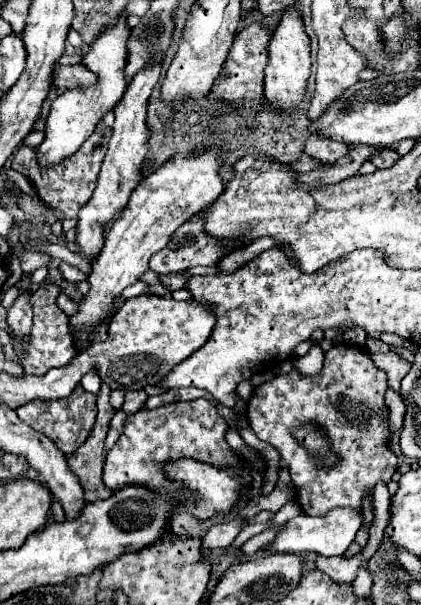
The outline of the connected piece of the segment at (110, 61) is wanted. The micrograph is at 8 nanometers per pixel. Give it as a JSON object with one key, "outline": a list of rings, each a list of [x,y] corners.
{"outline":[[[121,19],[113,29],[105,31],[93,45],[91,49],[83,55],[83,65],[87,65],[91,71],[99,75],[97,85],[91,85],[87,89],[69,89],[63,91],[53,103],[51,111],[47,117],[45,125],[45,141],[35,147],[35,155],[41,167],[55,167],[69,155],[73,155],[83,141],[89,139],[89,135],[95,131],[95,127],[101,123],[103,115],[113,111],[117,101],[123,97],[127,89],[125,81],[125,57],[127,57],[127,47],[125,41],[129,37],[129,27],[125,25],[125,19]]]}

